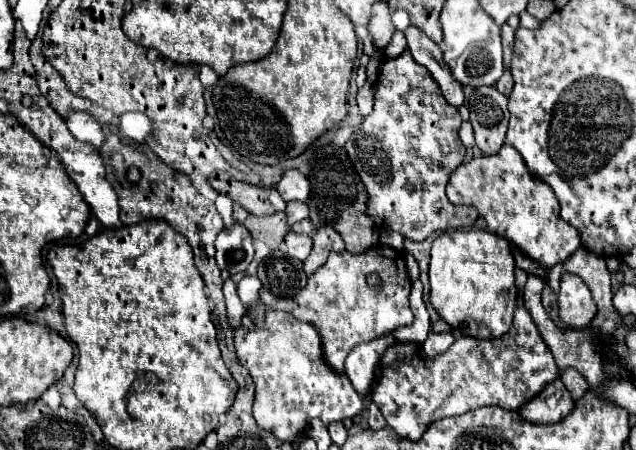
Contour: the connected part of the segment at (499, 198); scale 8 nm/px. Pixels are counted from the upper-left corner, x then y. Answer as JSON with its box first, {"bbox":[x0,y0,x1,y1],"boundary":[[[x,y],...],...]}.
{"bbox":[446,145,580,269],"boundary":[[[504,145],[496,155],[478,157],[456,167],[450,175],[446,195],[454,205],[474,207],[486,221],[488,231],[512,241],[546,269],[566,261],[580,247],[578,231],[558,215],[560,205],[552,189],[528,173],[524,159],[510,145]]]}

